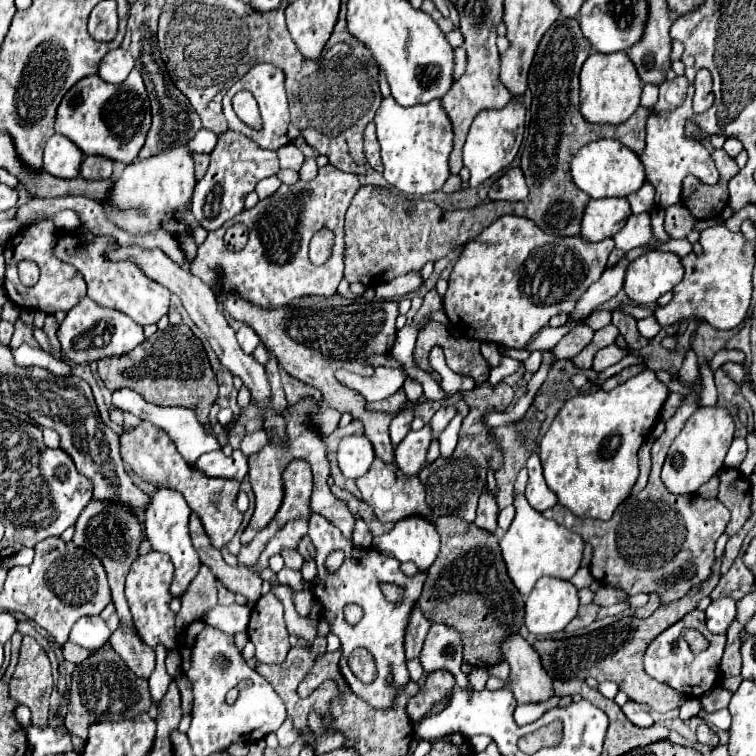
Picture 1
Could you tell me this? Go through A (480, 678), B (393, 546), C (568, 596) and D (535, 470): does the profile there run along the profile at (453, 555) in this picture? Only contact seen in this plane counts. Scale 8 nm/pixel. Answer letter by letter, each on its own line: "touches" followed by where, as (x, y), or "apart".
A: touches (481, 667)
B: touches (439, 543)
C: touches (524, 610)
D: apart

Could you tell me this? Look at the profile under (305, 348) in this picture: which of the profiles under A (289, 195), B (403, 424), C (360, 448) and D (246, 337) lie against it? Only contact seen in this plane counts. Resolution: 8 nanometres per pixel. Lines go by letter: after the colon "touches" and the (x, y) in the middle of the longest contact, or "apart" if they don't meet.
A: touches (253, 303)
B: touches (389, 430)
C: touches (371, 444)
D: touches (254, 331)

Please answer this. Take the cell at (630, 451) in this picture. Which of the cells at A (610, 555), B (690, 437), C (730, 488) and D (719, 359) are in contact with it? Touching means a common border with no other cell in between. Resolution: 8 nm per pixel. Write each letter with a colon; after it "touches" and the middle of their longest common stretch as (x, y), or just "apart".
A: touches (589, 517)
B: apart
C: apart
D: apart

